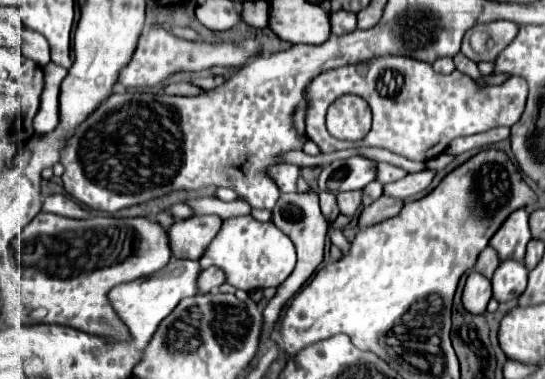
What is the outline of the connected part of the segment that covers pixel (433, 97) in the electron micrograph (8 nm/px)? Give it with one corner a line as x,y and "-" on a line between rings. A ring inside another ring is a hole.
385,55
319,73
305,87
303,99
307,105
307,137
317,143
321,153
357,147
381,147
413,161
429,161
441,155
457,137
483,133
495,127
511,127
515,121
519,121
525,109
527,83
519,77
511,77
501,85
481,89
461,71
443,75
437,73
431,63
415,61
403,55
-
345,93
363,97
373,111
373,127
363,141
337,141
325,129
327,107

